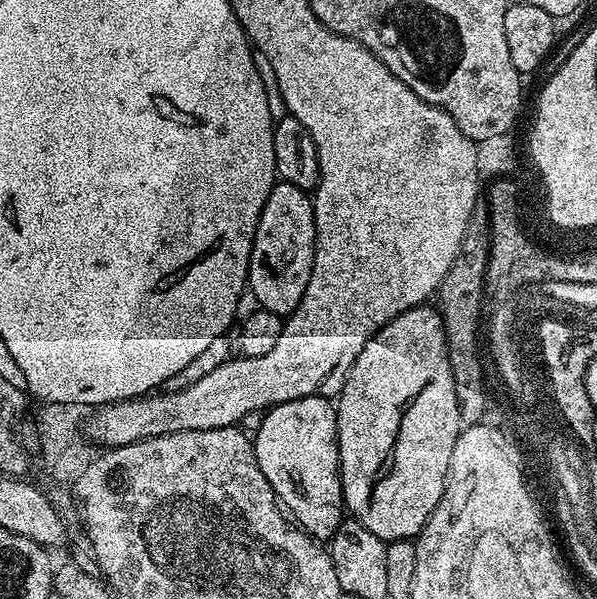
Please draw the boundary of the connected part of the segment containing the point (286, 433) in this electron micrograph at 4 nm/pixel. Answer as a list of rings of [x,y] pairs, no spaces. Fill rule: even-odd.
[[[309,396],[275,404],[265,413],[252,439],[258,469],[262,471],[264,478],[268,478],[283,509],[293,517],[299,528],[315,540],[329,541],[344,519],[342,475],[338,465],[338,410],[335,401],[325,396]]]

